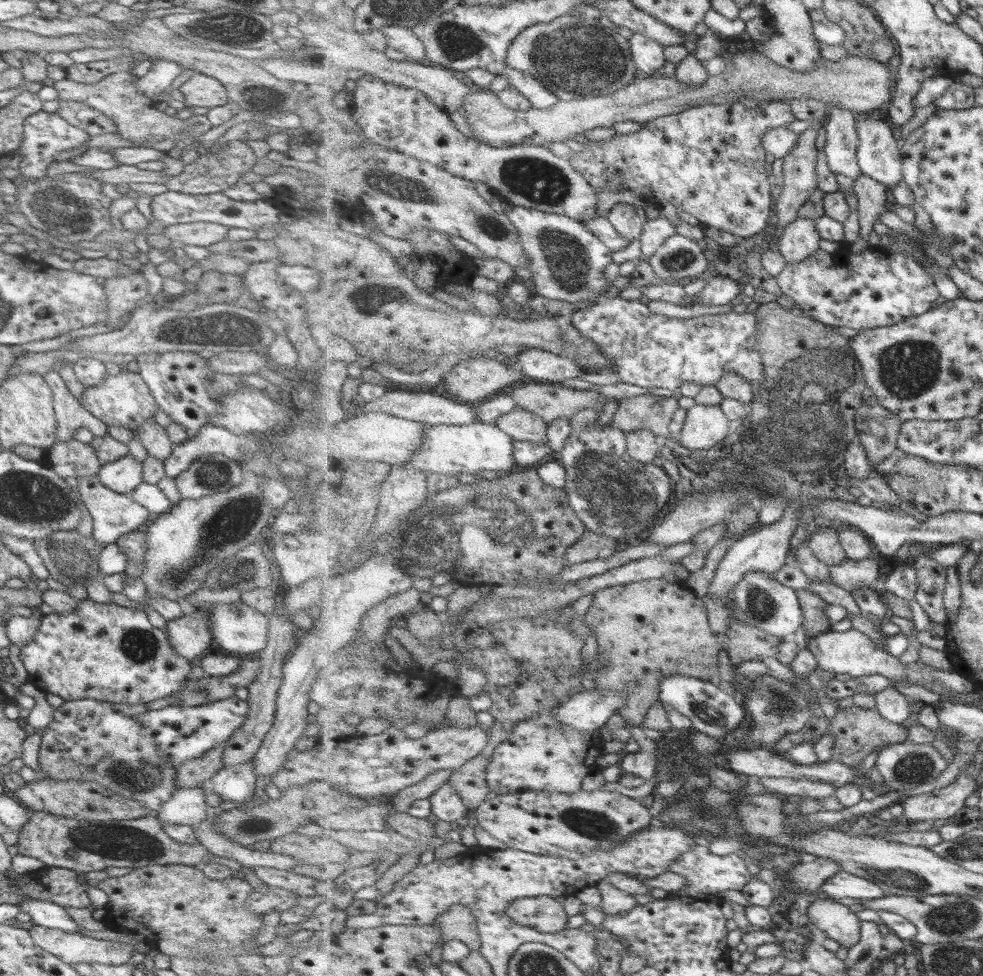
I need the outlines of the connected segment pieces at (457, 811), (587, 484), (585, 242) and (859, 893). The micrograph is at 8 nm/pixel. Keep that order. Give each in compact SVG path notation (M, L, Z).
M447 782L429 798L432 802L432 813L441 820L455 822L467 816L468 806L461 800L458 790Z
M596 421L593 423L592 427L582 432L572 432L569 434L569 437L566 439L562 450L557 455L557 459L562 465L566 468L567 473L567 486L564 489L568 493L569 503L572 506L572 510L579 516L580 520L584 522L586 528L591 530L599 535L603 535L603 537L611 537L615 538L619 543L621 542L629 542L629 538L633 536L633 538L639 538L645 530L647 530L647 526L651 526L651 522L659 522L661 518L659 514L669 514L676 510L677 506L679 506L680 499L678 494L673 493L674 482L672 482L671 478L667 476L667 472L663 470L658 462L653 463L639 463L628 453L628 439L627 433L623 432L620 428L617 428L616 425L610 423L606 427L598 427Z
M511 206L507 211L508 217L516 225L520 233L524 251L530 256L530 272L532 281L529 281L533 293L544 299L564 300L575 304L594 300L596 296L607 290L609 281L605 280L604 270L613 262L613 250L608 247L585 223L555 212L543 212L537 208Z
M837 871L823 884L820 895L831 899L860 899L862 901L883 898L886 892L874 882L847 871Z

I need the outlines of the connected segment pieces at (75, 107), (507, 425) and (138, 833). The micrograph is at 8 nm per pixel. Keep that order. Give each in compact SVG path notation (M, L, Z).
M58 100L56 113L71 126L80 128L88 135L97 136L107 132L115 132L113 121L99 111L89 108L86 104Z
M517 408L500 416L496 425L508 432L515 441L531 441L534 443L545 443L549 447L548 422L541 416L525 409Z
M29 808L26 811L28 821L22 827L22 830L18 832L18 839L14 846L21 856L31 856L35 860L40 860L44 863L45 867L64 868L74 871L76 874L85 874L91 872L91 870L105 870L110 866L117 866L117 868L137 868L149 865L181 864L200 867L203 862L208 862L210 856L212 856L197 841L194 841L193 844L185 844L169 838L160 827L159 820L149 814L131 820L89 821L55 816L41 812L40 810L35 812Z

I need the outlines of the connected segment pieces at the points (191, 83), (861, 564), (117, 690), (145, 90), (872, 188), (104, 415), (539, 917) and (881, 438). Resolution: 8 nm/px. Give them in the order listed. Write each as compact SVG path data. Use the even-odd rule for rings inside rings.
M193 74L178 89L183 95L183 106L211 108L228 103L224 87L213 78L203 74Z
M878 557L863 561L847 558L845 562L829 567L829 572L835 584L853 592L858 588L868 587L873 580L882 578L877 560Z
M89 598L76 601L75 608L67 614L43 615L33 638L19 649L18 657L26 670L27 682L64 701L93 699L115 704L146 704L174 694L183 688L191 674L189 663L170 649L167 634L153 628L143 610L98 603Z
M161 59L147 70L147 74L136 80L135 90L149 100L152 97L155 99L171 88L179 72L181 72L179 65Z
M861 173L855 181L853 193L858 199L858 238L868 241L879 216L887 211L887 187L865 173Z
M124 367L117 374L105 374L97 386L84 388L78 401L89 414L100 420L106 427L117 426L133 432L140 424L152 418L158 410L157 403L139 373L125 370Z
M547 895L515 899L510 904L507 914L517 924L543 934L565 932L569 920L562 899Z
M873 396L860 406L856 415L857 439L866 448L873 467L899 452L898 436L902 423L894 412L881 406Z

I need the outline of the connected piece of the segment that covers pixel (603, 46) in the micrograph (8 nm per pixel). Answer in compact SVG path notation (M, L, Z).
M569 14L519 33L509 48L507 65L531 73L547 89L554 90L558 104L561 102L559 95L566 91L573 93L570 100L609 96L636 80L637 66L631 60L633 52L629 48L632 34L629 28L614 24L605 15L597 20L597 16Z

